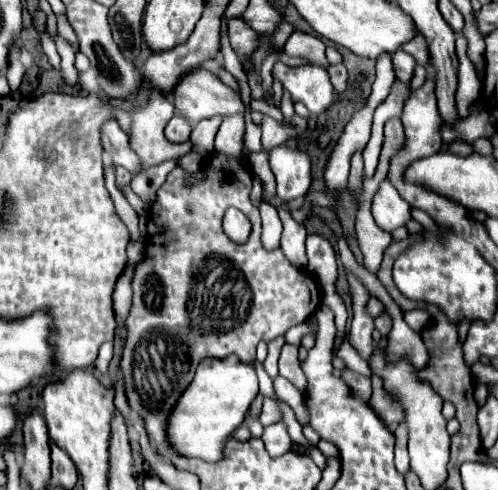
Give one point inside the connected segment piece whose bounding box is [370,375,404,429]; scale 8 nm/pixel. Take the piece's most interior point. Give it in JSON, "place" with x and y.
{"place":[389,411]}

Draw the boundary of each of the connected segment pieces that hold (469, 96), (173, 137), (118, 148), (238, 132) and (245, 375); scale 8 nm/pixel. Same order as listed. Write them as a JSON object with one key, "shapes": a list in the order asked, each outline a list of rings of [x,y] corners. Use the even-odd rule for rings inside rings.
{"shapes":[[[[466,37],[456,39],[456,55],[458,55],[458,87],[456,87],[456,109],[458,119],[468,117],[468,107],[480,97],[482,83],[474,73],[474,65],[466,55]]],[[[176,113],[176,115],[170,119],[170,123],[166,125],[164,135],[166,135],[166,139],[172,141],[172,143],[184,143],[184,141],[190,139],[190,131],[192,131],[190,123]]],[[[108,121],[102,129],[104,129],[102,145],[104,145],[104,151],[110,155],[110,159],[114,161],[114,165],[122,165],[132,175],[136,175],[142,169],[142,165],[128,143],[128,135],[120,129],[120,125],[116,121]]],[[[240,115],[226,117],[216,135],[216,151],[232,157],[244,157],[246,155],[244,133],[246,133],[244,117]]],[[[236,355],[224,359],[204,359],[198,365],[190,387],[180,395],[168,419],[168,441],[186,457],[200,457],[216,463],[224,457],[224,445],[242,425],[248,407],[258,395],[258,377],[252,365],[242,363]]]]}

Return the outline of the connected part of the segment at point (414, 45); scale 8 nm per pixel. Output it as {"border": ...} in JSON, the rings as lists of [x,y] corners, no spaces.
{"border":[[[416,35],[416,37],[414,37],[410,43],[406,43],[402,49],[404,49],[404,51],[408,51],[408,53],[416,59],[416,63],[418,63],[418,65],[424,65],[424,67],[428,67],[428,65],[430,65],[428,43],[426,43],[426,39],[424,39],[422,35]]]}

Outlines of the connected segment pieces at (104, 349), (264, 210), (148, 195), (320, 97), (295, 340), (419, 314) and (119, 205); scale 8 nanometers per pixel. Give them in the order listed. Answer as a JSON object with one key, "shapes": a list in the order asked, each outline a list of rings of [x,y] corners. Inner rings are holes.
{"shapes":[[[[104,343],[104,345],[100,347],[98,359],[94,361],[94,367],[96,367],[100,373],[106,373],[106,371],[108,371],[108,365],[110,365],[110,359],[112,359],[112,343]]],[[[262,201],[260,215],[262,215],[262,243],[266,249],[276,249],[280,245],[280,233],[282,233],[278,211]]],[[[175,160],[165,161],[151,167],[132,178],[130,183],[131,189],[145,203],[151,204],[156,197],[157,190],[166,181],[168,174],[175,167]]],[[[278,61],[272,75],[280,79],[286,91],[290,91],[292,101],[302,101],[312,115],[324,113],[334,103],[334,89],[322,67],[288,67]]],[[[306,321],[306,323],[302,323],[300,327],[298,327],[298,325],[296,325],[296,327],[292,327],[292,329],[284,335],[284,339],[286,339],[286,343],[290,343],[290,345],[298,345],[304,333],[310,333],[310,325],[308,325],[308,321]]],[[[414,309],[403,313],[404,320],[414,331],[420,333],[430,320],[430,315],[425,309]]],[[[104,165],[104,169],[106,169],[106,187],[108,187],[110,195],[112,195],[114,207],[116,207],[116,211],[118,211],[118,215],[122,217],[124,225],[128,227],[132,241],[138,241],[138,239],[140,239],[140,231],[138,231],[138,215],[136,215],[136,211],[130,207],[130,203],[126,201],[126,197],[122,197],[122,193],[116,189],[112,167],[110,167],[110,165]]]]}

